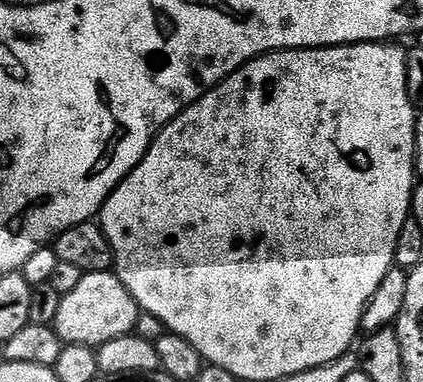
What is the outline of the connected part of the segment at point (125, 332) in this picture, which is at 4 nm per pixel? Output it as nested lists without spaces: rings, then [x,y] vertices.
[[[113,272],[87,273],[76,291],[65,294],[52,328],[66,345],[97,347],[112,339],[129,337],[138,328],[140,310],[136,299]]]

